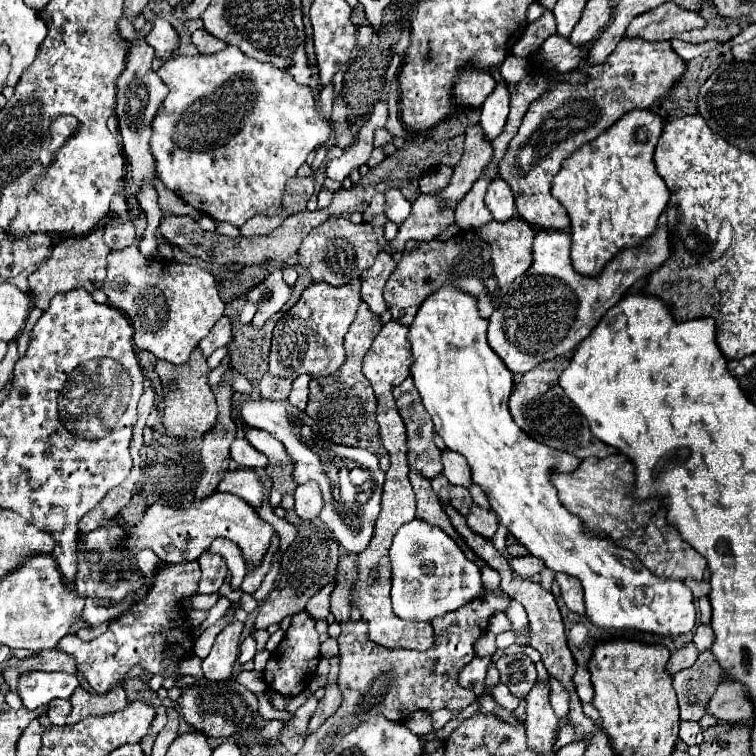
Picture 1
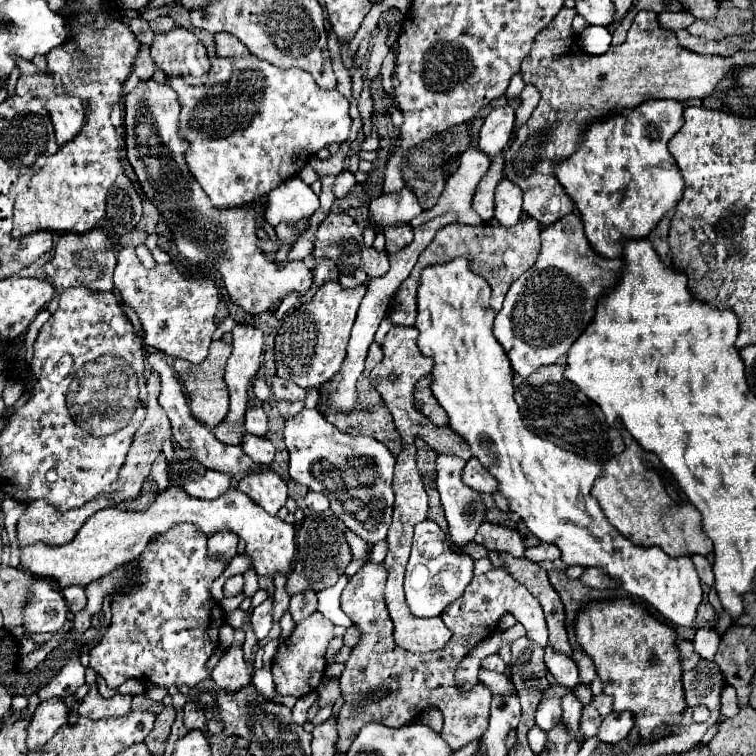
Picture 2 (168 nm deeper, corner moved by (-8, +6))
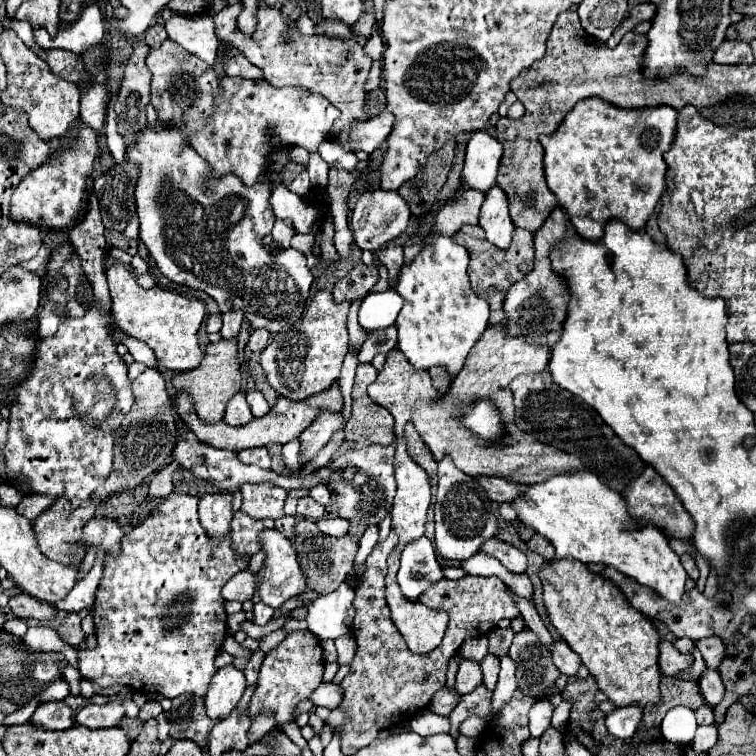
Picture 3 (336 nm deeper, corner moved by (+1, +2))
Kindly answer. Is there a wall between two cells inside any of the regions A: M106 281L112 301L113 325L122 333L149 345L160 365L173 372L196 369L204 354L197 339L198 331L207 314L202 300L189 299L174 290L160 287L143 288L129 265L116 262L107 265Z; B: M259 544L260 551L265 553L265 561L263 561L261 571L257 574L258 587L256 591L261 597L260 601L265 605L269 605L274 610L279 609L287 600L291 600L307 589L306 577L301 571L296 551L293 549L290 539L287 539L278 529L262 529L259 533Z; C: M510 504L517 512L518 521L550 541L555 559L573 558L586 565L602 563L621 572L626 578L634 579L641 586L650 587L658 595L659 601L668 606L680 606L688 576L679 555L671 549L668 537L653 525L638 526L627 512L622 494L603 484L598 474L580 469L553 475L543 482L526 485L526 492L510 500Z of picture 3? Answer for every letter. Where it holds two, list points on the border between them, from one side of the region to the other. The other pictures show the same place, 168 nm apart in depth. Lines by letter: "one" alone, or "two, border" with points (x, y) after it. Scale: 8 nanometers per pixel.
A: one
B: one
C: one

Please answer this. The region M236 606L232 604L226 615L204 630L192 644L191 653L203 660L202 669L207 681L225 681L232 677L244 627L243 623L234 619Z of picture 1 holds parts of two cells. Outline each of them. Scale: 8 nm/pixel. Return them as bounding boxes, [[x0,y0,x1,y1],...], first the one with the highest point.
[[202,604,244,681],[191,617,228,660]]

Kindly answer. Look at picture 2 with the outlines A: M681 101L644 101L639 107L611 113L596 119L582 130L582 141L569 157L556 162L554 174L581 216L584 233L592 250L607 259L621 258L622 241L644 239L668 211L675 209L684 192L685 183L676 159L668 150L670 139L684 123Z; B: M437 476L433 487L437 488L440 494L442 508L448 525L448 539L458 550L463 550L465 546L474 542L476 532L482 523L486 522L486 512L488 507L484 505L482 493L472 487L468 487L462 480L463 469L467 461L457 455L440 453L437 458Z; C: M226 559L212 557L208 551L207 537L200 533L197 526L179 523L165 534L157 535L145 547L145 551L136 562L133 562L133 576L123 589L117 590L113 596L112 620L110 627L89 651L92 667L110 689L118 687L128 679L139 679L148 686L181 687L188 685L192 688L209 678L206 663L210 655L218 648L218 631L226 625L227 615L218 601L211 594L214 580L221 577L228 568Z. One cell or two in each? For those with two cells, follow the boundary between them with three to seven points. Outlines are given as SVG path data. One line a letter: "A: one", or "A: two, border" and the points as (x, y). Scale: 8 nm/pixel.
A: one
B: one
C: one

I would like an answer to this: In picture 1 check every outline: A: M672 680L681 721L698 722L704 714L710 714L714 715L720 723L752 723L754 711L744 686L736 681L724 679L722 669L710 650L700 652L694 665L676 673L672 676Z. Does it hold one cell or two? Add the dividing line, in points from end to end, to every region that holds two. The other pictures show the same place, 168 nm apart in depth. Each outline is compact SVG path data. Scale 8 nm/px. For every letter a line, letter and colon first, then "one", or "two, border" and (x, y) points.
A: two, border (723, 678), (708, 699), (704, 708), (705, 713)

